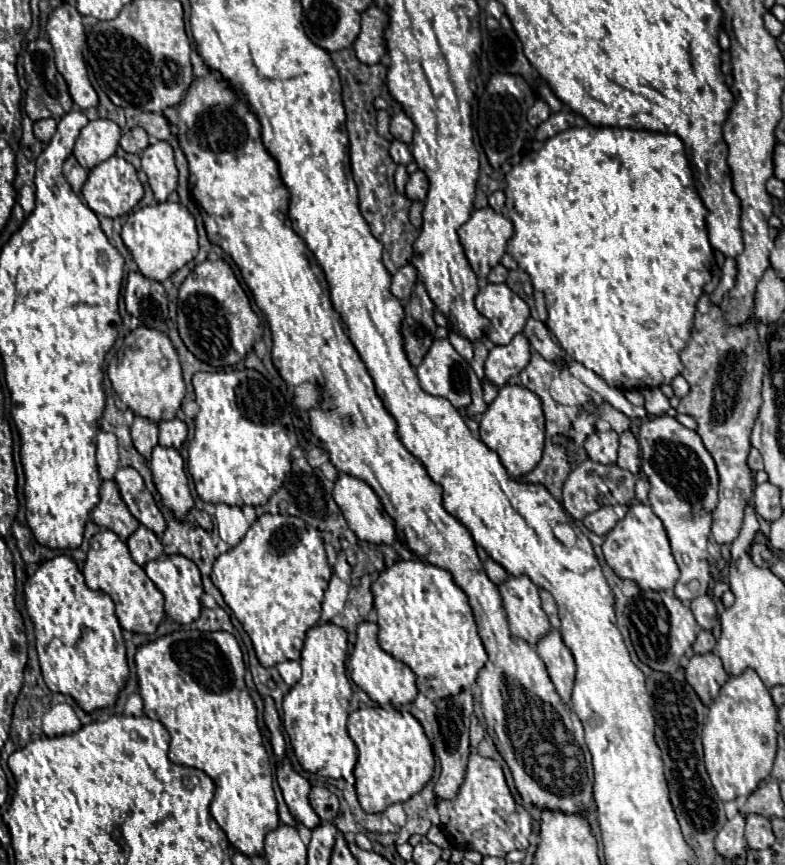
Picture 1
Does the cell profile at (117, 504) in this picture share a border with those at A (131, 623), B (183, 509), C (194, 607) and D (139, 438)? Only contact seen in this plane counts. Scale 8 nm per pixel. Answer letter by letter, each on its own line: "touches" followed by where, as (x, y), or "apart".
A: touches (115, 534)
B: apart
C: apart
D: apart

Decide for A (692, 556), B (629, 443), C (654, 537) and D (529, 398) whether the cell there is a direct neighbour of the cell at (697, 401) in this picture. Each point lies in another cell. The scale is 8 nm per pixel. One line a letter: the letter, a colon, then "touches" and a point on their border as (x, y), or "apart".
A: touches (717, 474)
B: apart
C: apart
D: apart

